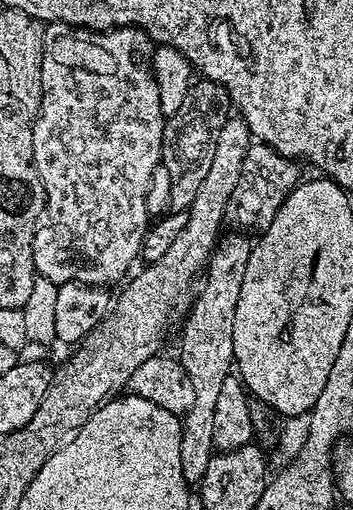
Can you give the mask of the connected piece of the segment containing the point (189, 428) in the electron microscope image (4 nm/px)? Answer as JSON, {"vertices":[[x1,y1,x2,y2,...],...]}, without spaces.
{"vertices":[[224,235,215,245,210,260,198,285,199,293,187,312,183,333,179,336,178,359,183,361,185,374,193,386,193,406,181,417,181,474,188,482,202,480,217,449,213,442,213,410,225,378,232,375,235,355,233,354,233,317,237,314,237,298,241,298,241,282,245,282,245,266,253,247,246,235]]}

